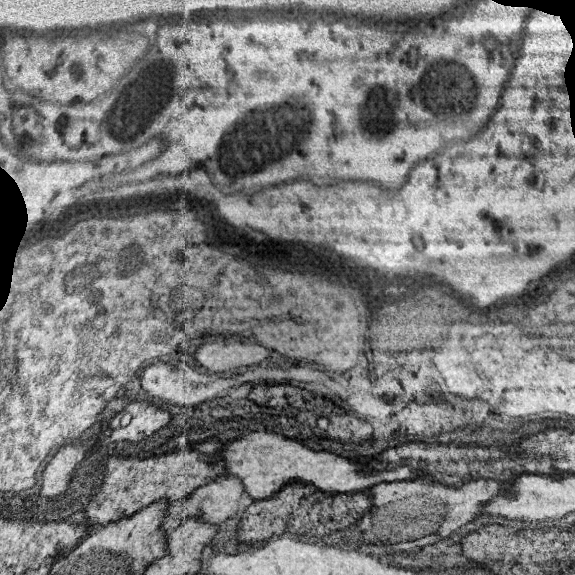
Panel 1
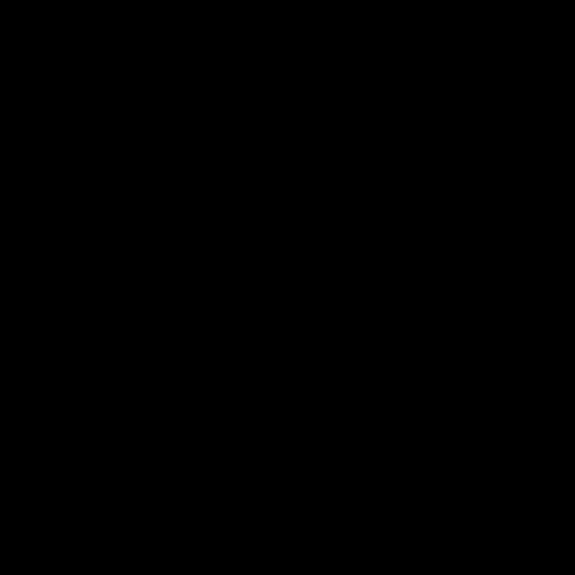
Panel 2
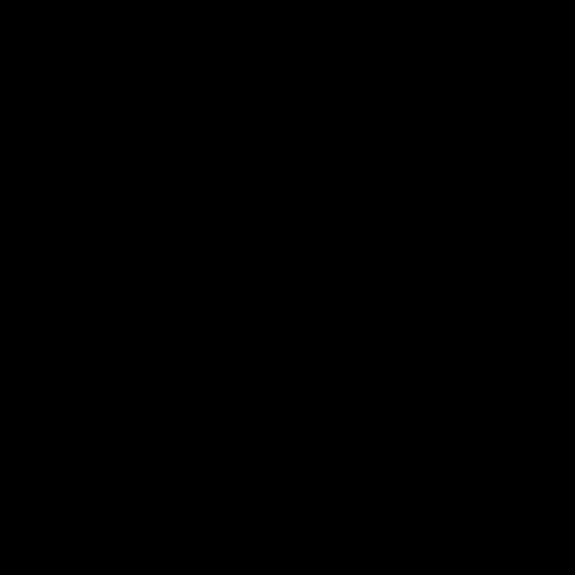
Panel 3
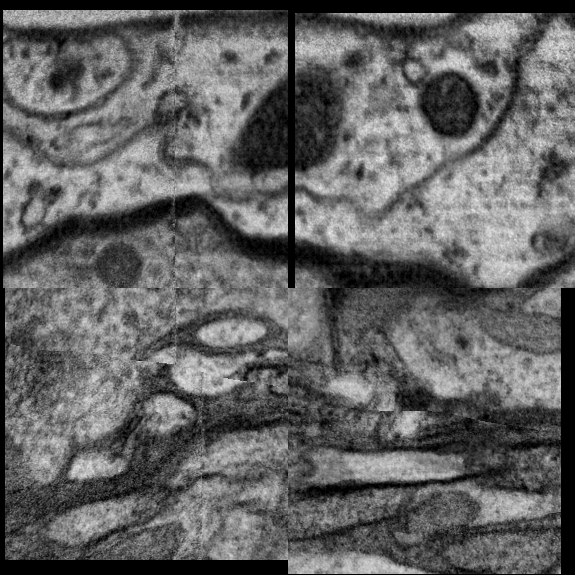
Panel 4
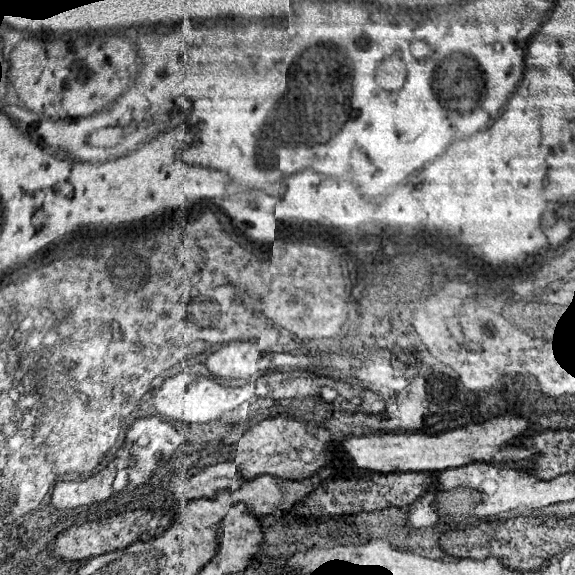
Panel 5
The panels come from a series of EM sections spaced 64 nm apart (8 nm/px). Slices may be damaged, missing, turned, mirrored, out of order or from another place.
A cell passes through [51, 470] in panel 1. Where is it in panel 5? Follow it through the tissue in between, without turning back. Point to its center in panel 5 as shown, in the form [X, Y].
[67, 495]

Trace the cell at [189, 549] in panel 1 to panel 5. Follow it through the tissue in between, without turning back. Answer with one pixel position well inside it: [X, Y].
[234, 548]

